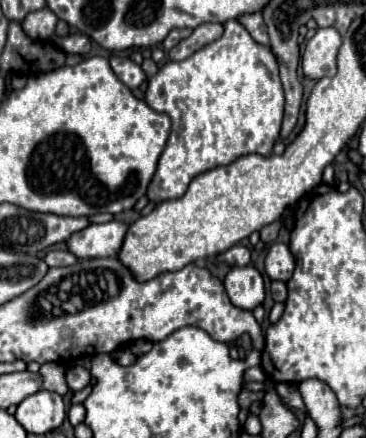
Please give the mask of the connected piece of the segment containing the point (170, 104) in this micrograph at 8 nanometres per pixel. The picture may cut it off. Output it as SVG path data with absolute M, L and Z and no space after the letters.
M237 19L225 23L225 33L221 39L199 49L185 61L171 61L163 65L157 75L149 79L145 101L153 111L161 111L171 117L171 133L147 189L149 201L155 203L181 197L193 177L219 165L229 165L239 157L253 153L265 157L271 155L283 119L283 89L277 59L269 47L255 43L249 31Z

